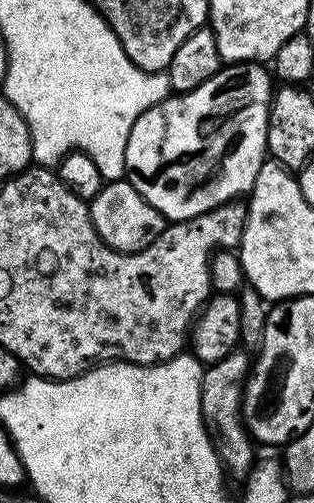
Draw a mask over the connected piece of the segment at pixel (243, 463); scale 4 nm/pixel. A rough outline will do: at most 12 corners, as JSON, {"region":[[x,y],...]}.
{"region":[[236,348],[204,369],[203,422],[224,471],[246,478],[255,463],[242,424],[250,355]]}

